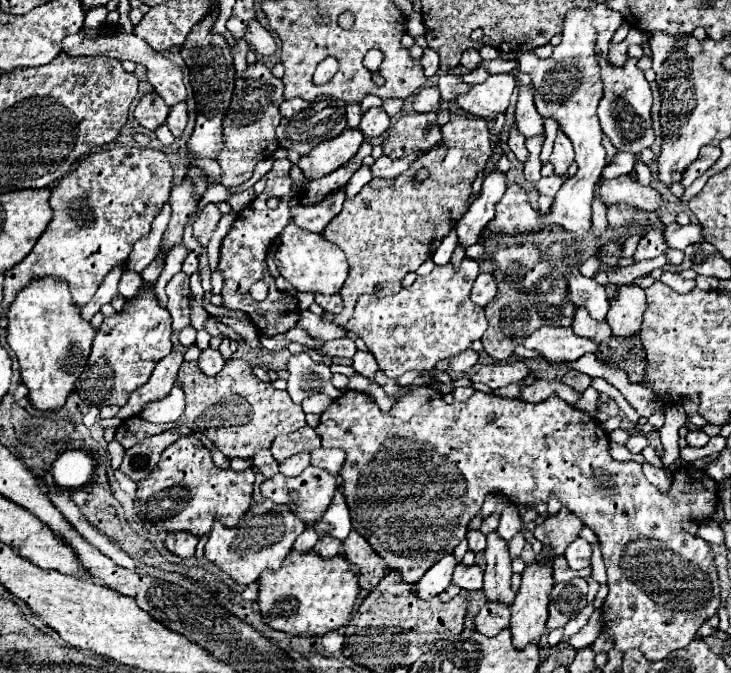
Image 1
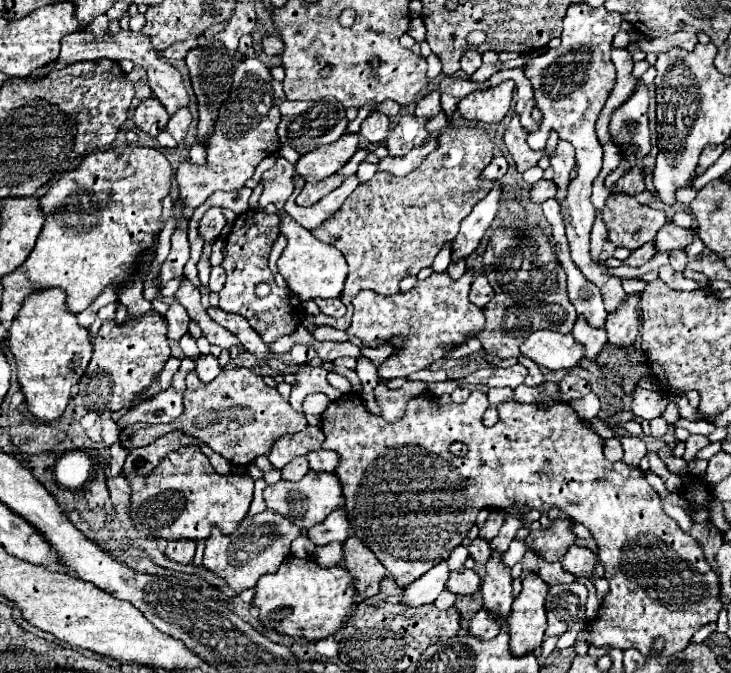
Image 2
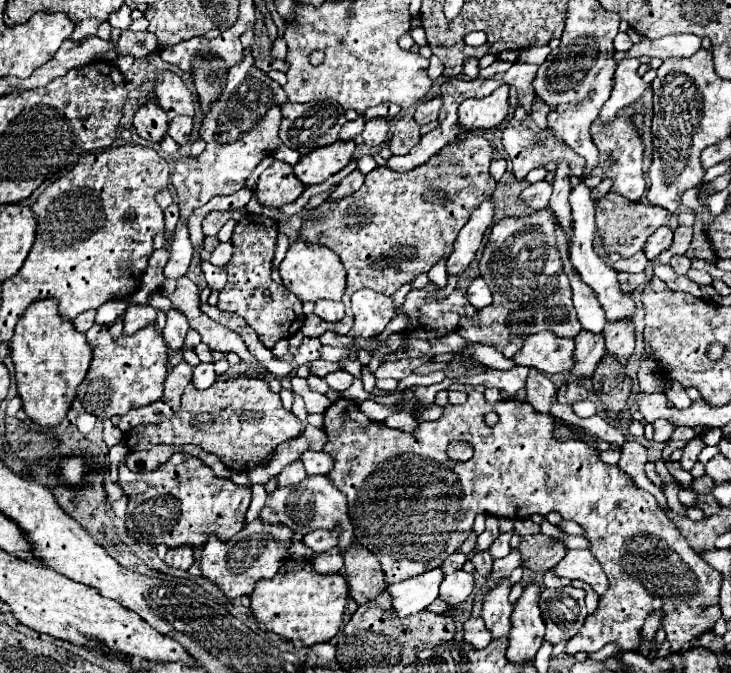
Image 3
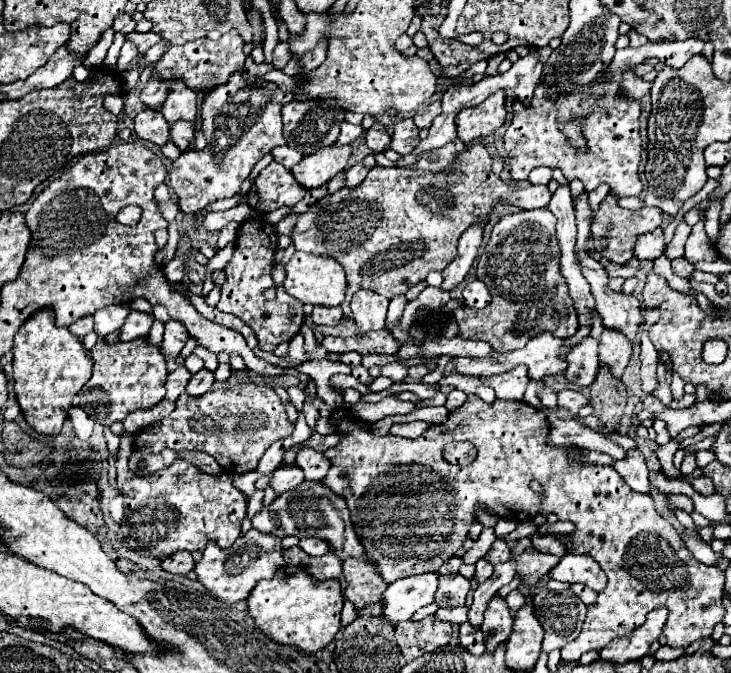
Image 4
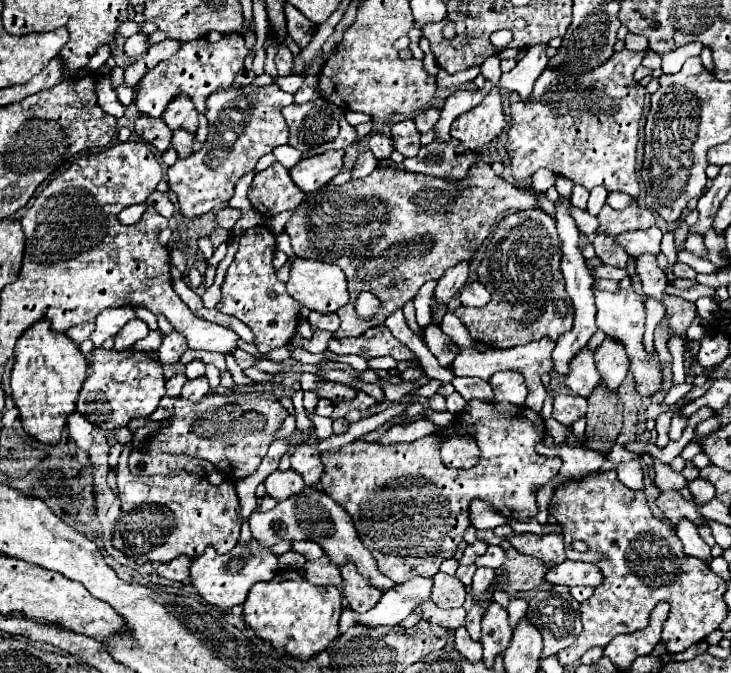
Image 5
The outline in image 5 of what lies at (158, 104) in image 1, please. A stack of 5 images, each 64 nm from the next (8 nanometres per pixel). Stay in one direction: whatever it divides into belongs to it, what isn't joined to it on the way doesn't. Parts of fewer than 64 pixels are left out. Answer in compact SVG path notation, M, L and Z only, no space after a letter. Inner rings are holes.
M138 116L136 118L136 126L134 126L134 134L150 144L154 144L160 152L170 148L170 140L172 140L172 130L168 128L168 124L164 124L162 118L152 118L152 116Z

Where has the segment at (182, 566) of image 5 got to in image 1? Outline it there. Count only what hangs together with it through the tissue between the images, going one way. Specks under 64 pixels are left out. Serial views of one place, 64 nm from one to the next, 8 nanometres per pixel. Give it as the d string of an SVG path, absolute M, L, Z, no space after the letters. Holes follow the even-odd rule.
M172 532L172 534L166 534L166 548L170 552L178 554L178 556L184 556L184 558L194 556L196 544L198 544L198 538L194 534L188 534L188 532Z

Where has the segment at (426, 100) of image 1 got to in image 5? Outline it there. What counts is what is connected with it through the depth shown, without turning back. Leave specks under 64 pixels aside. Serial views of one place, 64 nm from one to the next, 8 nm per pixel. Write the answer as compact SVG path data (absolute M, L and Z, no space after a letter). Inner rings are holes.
M424 108L424 110L420 110L420 112L414 116L416 128L418 128L420 132L432 130L432 126L434 126L436 120L438 120L438 116L440 116L440 110L436 110L436 108Z

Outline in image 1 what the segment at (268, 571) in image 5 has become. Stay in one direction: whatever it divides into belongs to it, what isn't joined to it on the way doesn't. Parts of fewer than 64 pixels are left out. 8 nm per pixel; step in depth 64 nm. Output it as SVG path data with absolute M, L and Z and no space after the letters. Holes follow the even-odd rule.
M264 498L262 504L250 506L250 510L242 516L238 526L228 528L216 522L212 532L208 534L210 538L204 548L204 556L216 566L220 566L224 572L228 572L236 582L250 584L258 580L266 568L276 570L282 566L294 540L304 528L306 528L304 520L300 520L286 504L276 504Z

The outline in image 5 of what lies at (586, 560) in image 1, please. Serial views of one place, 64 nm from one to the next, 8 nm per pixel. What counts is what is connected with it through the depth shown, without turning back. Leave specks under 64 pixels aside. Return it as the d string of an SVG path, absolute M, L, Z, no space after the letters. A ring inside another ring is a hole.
M564 560L548 570L546 580L550 584L566 584L566 586L592 586L598 588L604 580L600 568L590 562L580 560Z

